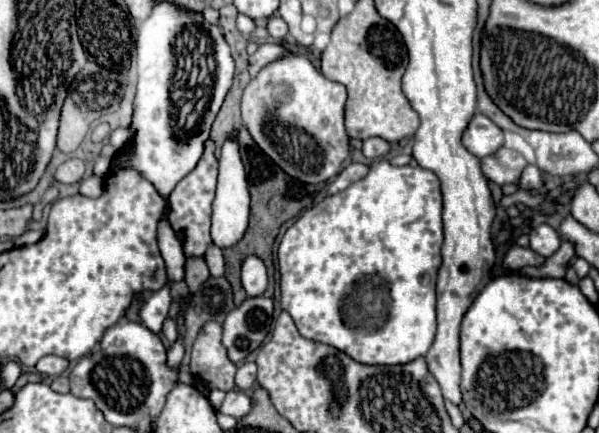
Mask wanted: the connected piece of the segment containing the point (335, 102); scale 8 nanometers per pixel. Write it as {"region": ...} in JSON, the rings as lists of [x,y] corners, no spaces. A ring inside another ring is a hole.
{"region":[[[287,53],[265,65],[257,77],[247,83],[241,95],[241,115],[245,129],[251,133],[253,141],[265,155],[269,155],[293,179],[317,185],[333,179],[341,171],[341,163],[349,157],[349,137],[343,125],[345,101],[347,93],[341,83],[325,79],[307,57]]]}

